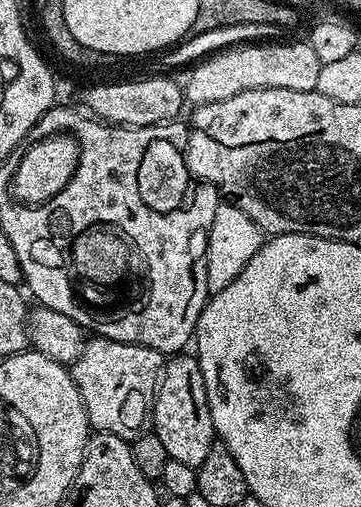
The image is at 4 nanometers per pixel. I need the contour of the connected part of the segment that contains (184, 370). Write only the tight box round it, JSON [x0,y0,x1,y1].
[152,353,216,468]

